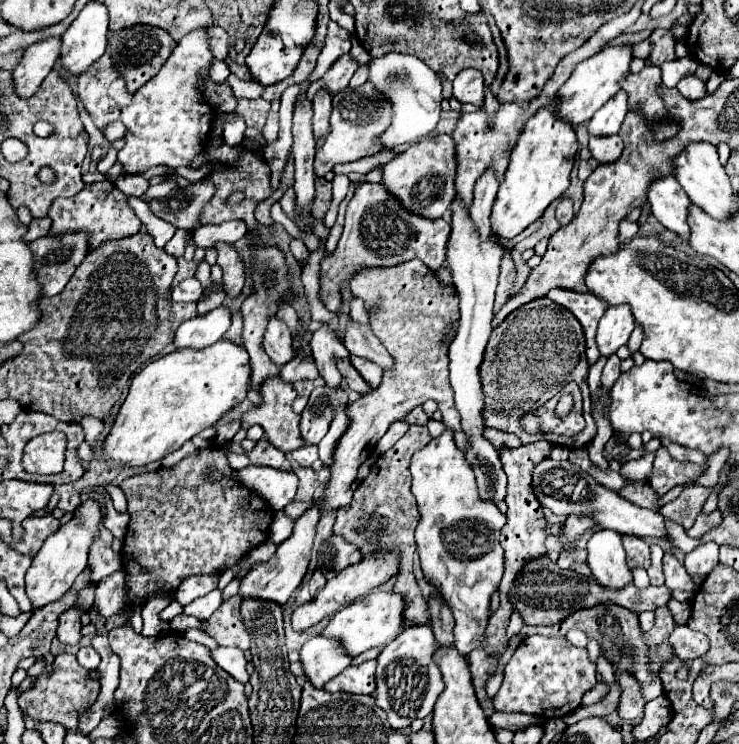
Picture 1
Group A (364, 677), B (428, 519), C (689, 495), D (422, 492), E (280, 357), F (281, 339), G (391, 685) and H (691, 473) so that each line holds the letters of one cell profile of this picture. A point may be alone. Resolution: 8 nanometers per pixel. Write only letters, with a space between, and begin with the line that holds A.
A
B D
C
E F
G
H

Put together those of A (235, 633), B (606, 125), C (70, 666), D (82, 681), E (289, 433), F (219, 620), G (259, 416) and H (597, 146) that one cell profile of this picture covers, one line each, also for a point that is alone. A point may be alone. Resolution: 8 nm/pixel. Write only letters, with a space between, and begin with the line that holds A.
A F
B
C D
E G
H

